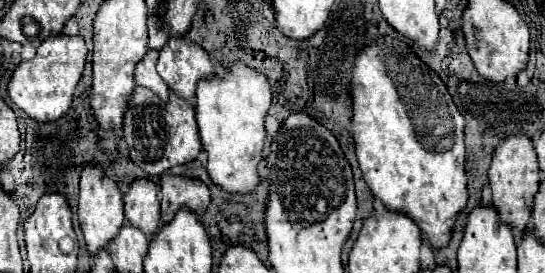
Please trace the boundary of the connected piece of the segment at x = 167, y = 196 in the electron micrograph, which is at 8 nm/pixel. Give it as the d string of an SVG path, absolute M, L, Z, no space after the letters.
M172 170L158 176L160 182L160 198L162 198L162 222L170 222L174 218L174 212L182 206L190 210L206 210L210 202L208 186L200 180L192 180L188 176L178 176Z

